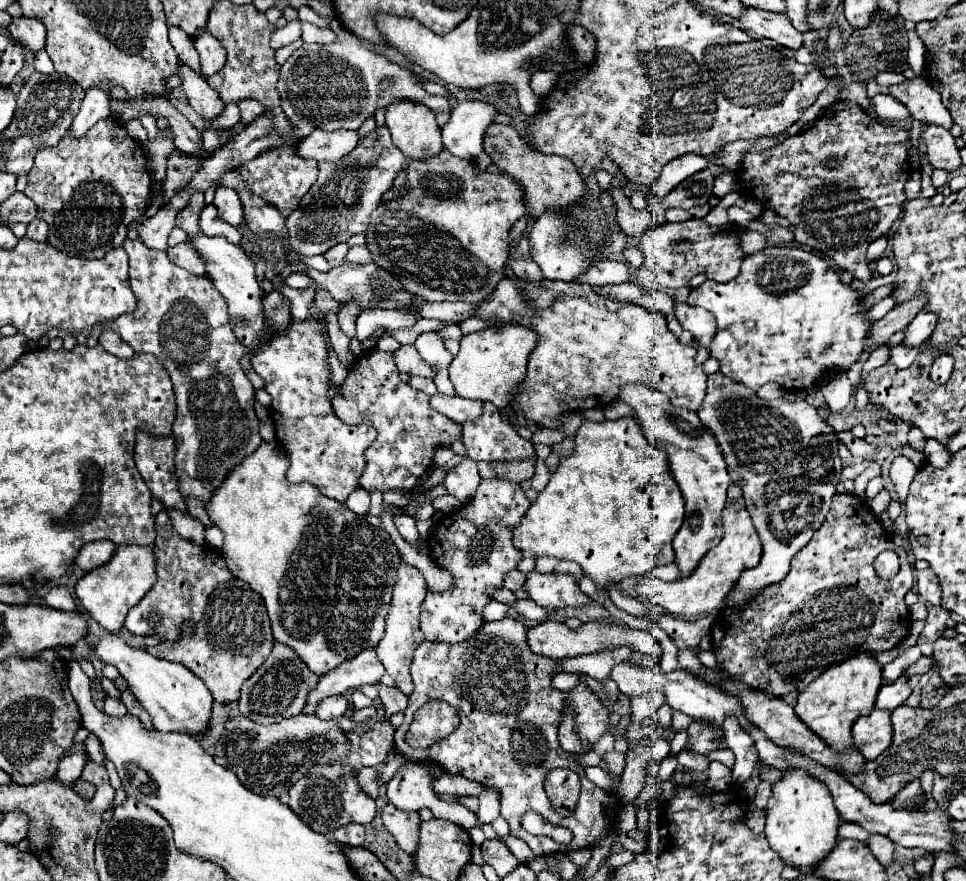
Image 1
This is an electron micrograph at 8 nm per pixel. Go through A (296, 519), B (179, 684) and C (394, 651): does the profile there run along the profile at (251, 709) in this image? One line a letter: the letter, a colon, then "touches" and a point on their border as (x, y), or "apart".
A: touches (298, 656)
B: apart
C: apart

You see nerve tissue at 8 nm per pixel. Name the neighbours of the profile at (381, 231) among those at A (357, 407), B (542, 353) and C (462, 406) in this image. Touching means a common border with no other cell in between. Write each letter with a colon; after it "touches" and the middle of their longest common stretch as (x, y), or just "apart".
A: apart
B: touches (492, 291)
C: apart

